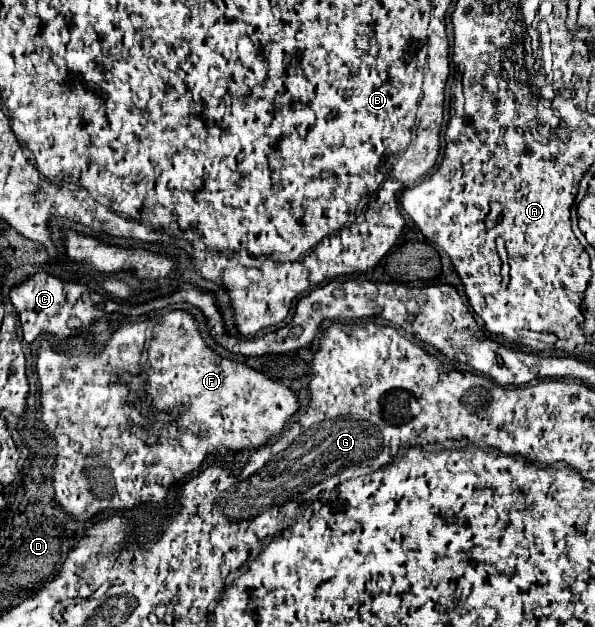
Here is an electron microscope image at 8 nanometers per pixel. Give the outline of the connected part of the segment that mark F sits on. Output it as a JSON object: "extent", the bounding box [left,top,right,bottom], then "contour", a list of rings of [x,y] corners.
{"extent":[38,311,300,519],"contour":[[[170,311],[164,315],[156,315],[152,319],[148,319],[150,327],[146,327],[146,321],[140,323],[126,323],[122,325],[118,331],[112,333],[110,341],[106,343],[104,351],[98,357],[86,355],[86,357],[78,357],[72,351],[56,351],[48,341],[42,341],[42,347],[38,351],[38,379],[42,385],[42,421],[46,425],[46,432],[56,443],[57,455],[54,464],[54,489],[56,489],[56,503],[60,509],[64,509],[66,513],[72,513],[76,519],[92,519],[98,517],[100,511],[112,511],[112,509],[134,509],[138,505],[158,505],[164,507],[164,499],[166,493],[170,489],[170,485],[182,477],[186,477],[188,473],[192,473],[194,469],[198,469],[204,461],[204,457],[210,453],[210,449],[220,449],[220,447],[228,447],[228,449],[240,449],[240,447],[258,447],[262,443],[266,443],[270,437],[276,437],[282,433],[286,421],[298,413],[300,405],[298,405],[298,397],[284,385],[268,379],[266,375],[218,357],[212,349],[208,349],[200,337],[198,325],[194,321],[194,317],[186,311]]]}

